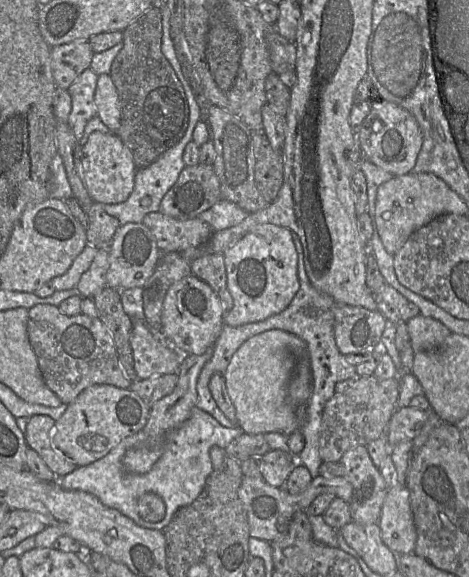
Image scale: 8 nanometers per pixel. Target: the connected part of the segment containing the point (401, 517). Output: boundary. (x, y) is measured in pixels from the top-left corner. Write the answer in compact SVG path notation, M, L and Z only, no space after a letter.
M405 485L388 487L378 525L382 541L396 555L415 551L417 532Z

